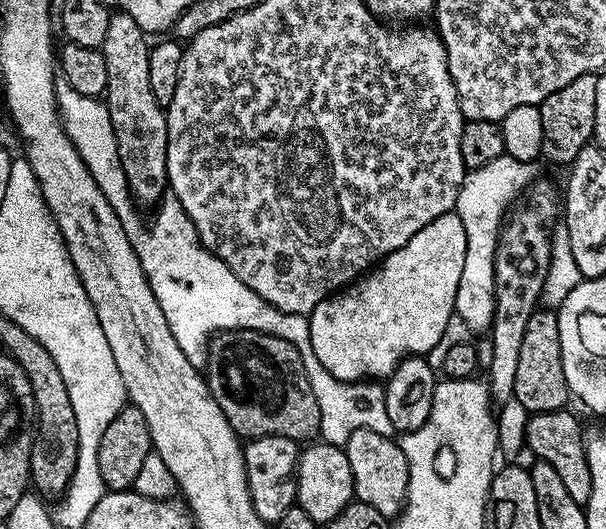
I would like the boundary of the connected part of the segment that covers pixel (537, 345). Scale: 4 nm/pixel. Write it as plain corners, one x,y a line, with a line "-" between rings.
538,310
526,322
522,351
514,377
514,397
522,402
528,413
549,412
565,407
570,400
566,374
562,370
562,342
558,338
558,318
552,310

